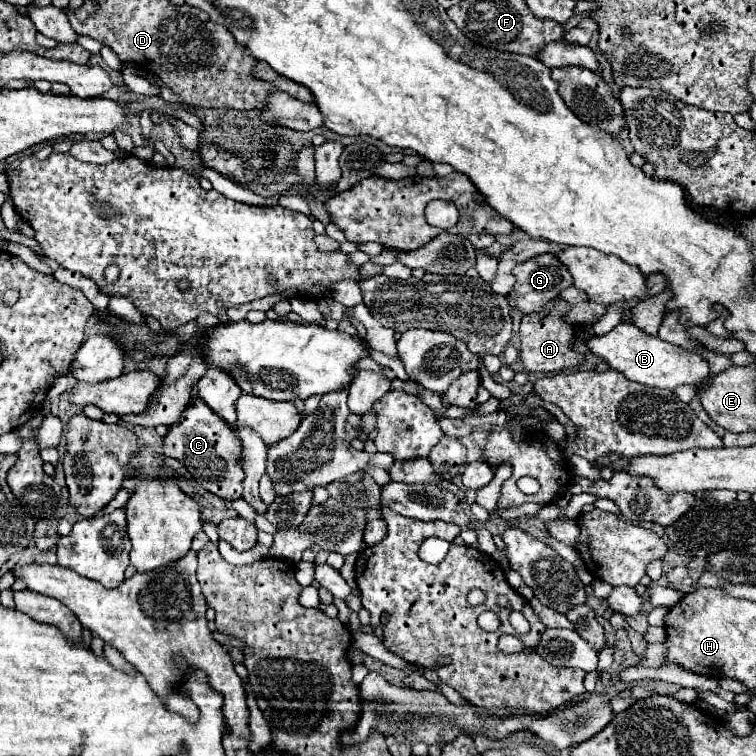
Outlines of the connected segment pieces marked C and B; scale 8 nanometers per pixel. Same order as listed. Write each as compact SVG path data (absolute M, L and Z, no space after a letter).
M195 399L193 409L185 409L171 425L169 433L165 435L163 451L169 457L179 459L199 481L199 485L213 495L227 501L243 497L243 441L239 439L235 427L221 421L221 417L217 417L217 413L213 413L201 399Z
M619 323L611 333L593 337L587 345L595 355L603 357L613 369L623 373L627 379L635 383L643 383L647 387L669 389L669 391L675 391L679 385L697 387L707 379L709 373L709 361L699 353L667 343L659 337L647 335L645 331L639 331L633 323Z

